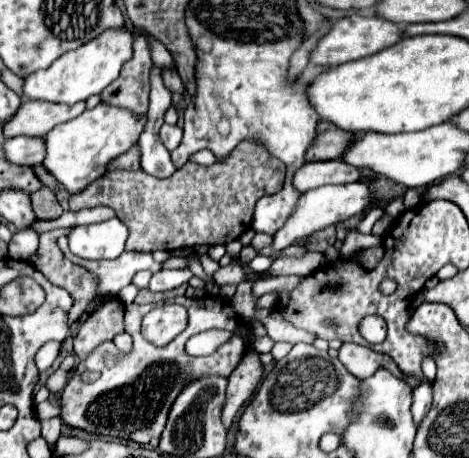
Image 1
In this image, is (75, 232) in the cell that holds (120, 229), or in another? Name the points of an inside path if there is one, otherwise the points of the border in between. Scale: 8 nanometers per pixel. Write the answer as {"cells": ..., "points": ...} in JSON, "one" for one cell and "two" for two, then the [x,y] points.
{"cells":"one","points":[[98,240]]}

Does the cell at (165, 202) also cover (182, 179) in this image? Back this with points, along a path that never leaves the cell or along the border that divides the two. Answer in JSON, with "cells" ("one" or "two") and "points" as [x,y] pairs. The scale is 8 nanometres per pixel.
{"cells":"one","points":[[177,191]]}

